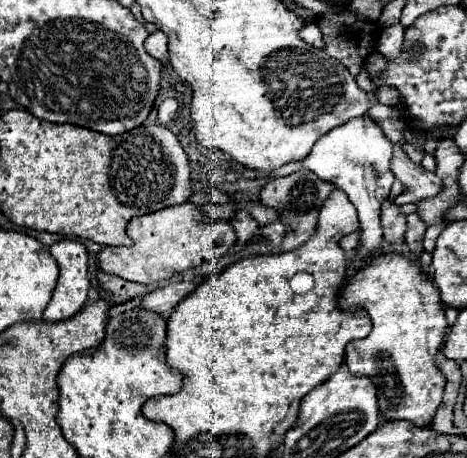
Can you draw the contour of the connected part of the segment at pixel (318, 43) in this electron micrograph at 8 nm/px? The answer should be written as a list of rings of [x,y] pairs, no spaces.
[[[309,23],[305,29],[301,29],[301,39],[307,41],[309,45],[313,45],[315,49],[323,49],[325,47],[321,31],[319,31],[319,27],[315,23]]]

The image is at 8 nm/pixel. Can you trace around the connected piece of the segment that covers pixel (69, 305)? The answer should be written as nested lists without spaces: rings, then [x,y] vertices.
[[[63,239],[51,247],[51,255],[59,263],[59,279],[53,297],[43,313],[43,321],[65,321],[75,317],[87,303],[89,275],[87,249],[75,239]]]

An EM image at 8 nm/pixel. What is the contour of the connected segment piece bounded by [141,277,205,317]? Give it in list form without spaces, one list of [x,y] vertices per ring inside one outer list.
[[[195,277],[193,281],[179,281],[179,283],[155,289],[153,293],[149,293],[141,299],[141,307],[155,311],[155,313],[161,313],[163,317],[169,317],[173,307],[179,301],[183,301],[189,293],[193,293],[193,289],[197,289],[203,281],[205,281],[203,277]]]

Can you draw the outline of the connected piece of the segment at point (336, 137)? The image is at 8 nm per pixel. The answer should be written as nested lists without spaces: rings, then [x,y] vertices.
[[[367,115],[357,117],[323,135],[303,161],[287,163],[274,170],[270,177],[281,178],[302,169],[313,171],[319,179],[327,179],[329,183],[335,183],[339,189],[347,193],[349,201],[355,205],[361,223],[359,225],[361,245],[357,247],[355,257],[351,261],[351,271],[357,271],[373,251],[381,249],[383,231],[379,221],[379,209],[381,203],[389,199],[389,191],[395,181],[395,175],[391,173],[391,141],[385,137],[383,129],[375,119]]]

